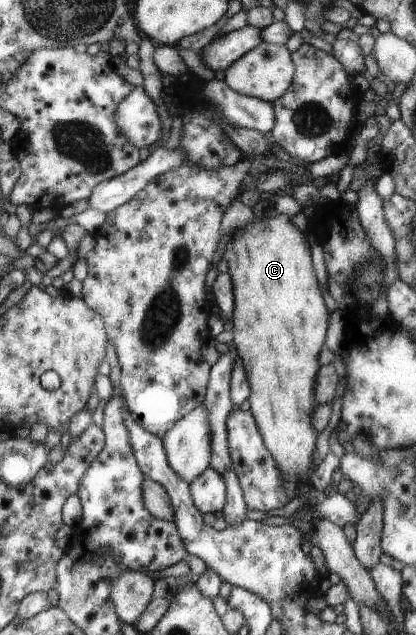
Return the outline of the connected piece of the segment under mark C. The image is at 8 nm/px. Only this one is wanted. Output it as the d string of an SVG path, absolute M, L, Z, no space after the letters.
M276 214L274 216L265 216L261 219L253 217L252 222L242 229L235 231L231 238L225 243L221 258L225 259L228 269L227 273L231 278L232 292L233 292L233 309L232 309L232 341L231 344L235 346L236 353L241 360L250 392L248 395L248 402L250 403L250 412L256 420L256 425L259 427L261 437L264 440L264 445L268 448L269 453L276 460L278 472L284 482L286 493L292 499L296 493L296 489L301 484L309 485L308 475L310 474L309 466L311 465L311 454L315 451L315 439L319 434L319 428L313 419L313 413L318 406L313 401L313 391L315 387L315 377L317 373L317 353L321 351L323 339L325 339L325 329L327 329L327 317L329 313L325 311L323 299L321 299L321 291L317 287L317 279L313 275L313 267L311 267L311 255L305 243L306 237L301 235L295 225L289 223L289 219L285 214Z

